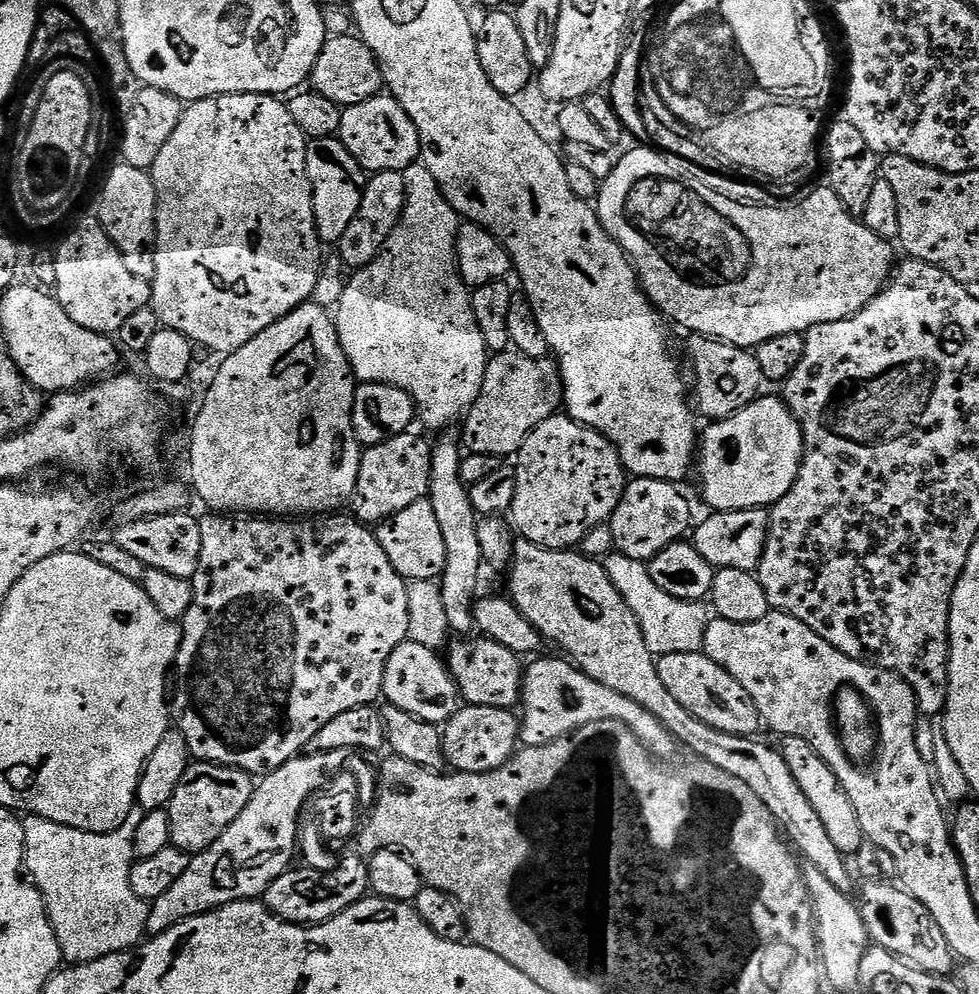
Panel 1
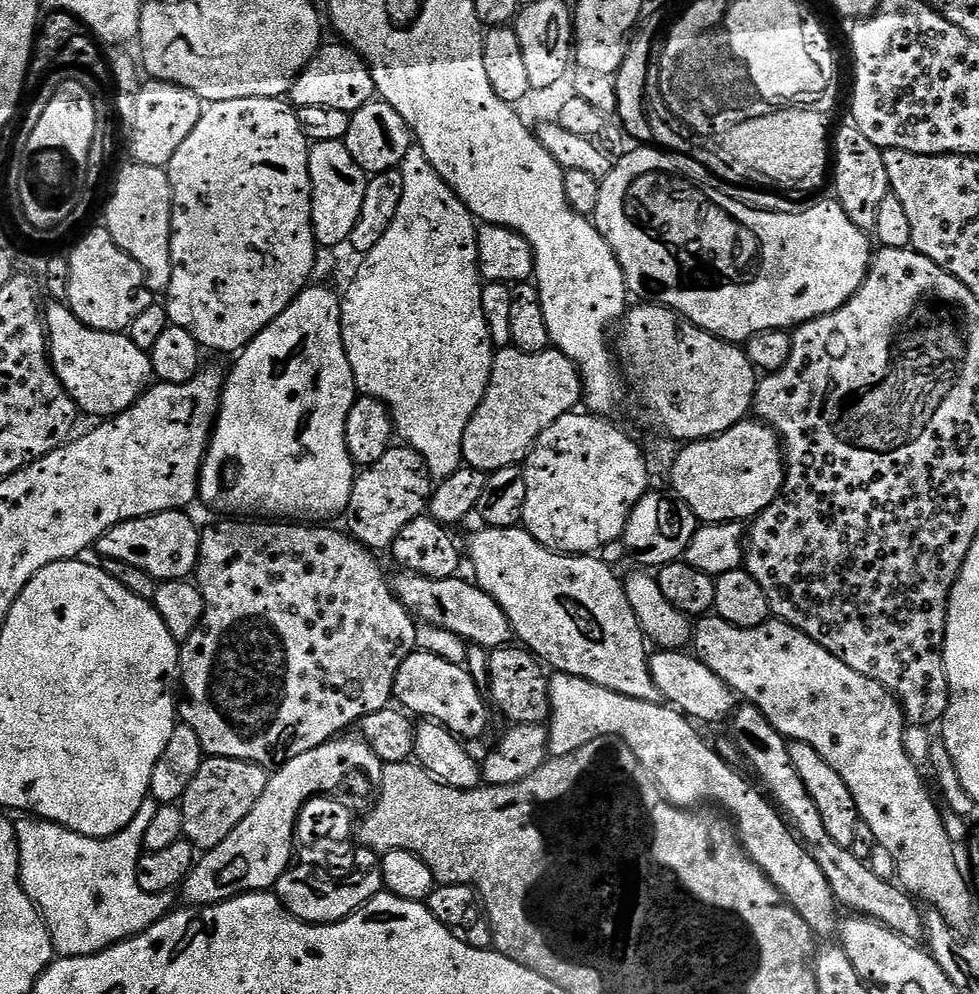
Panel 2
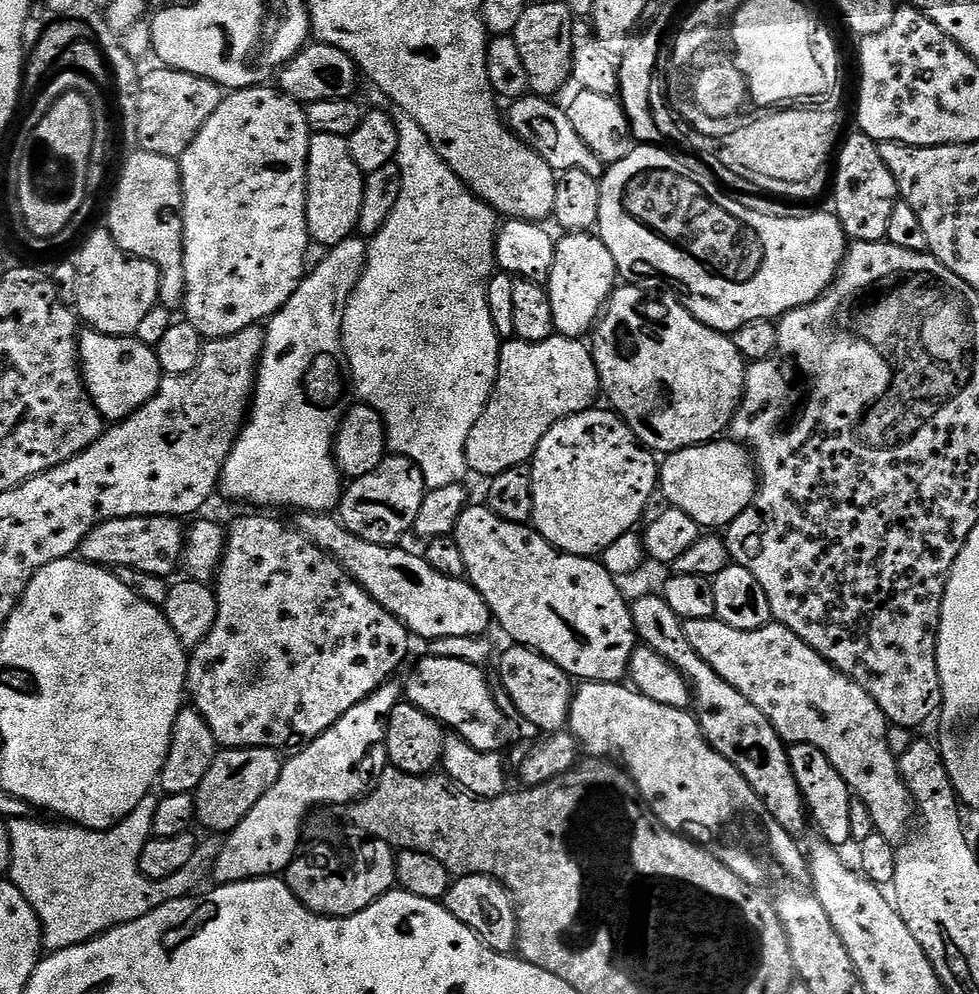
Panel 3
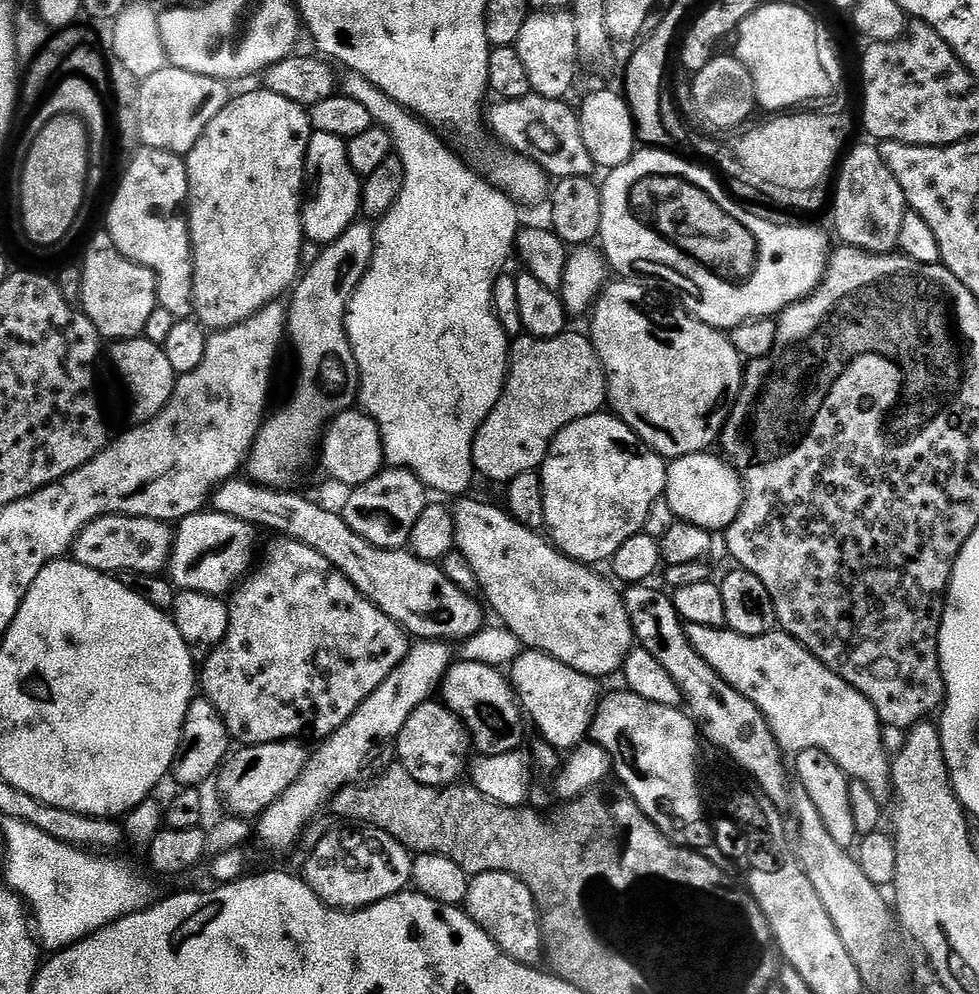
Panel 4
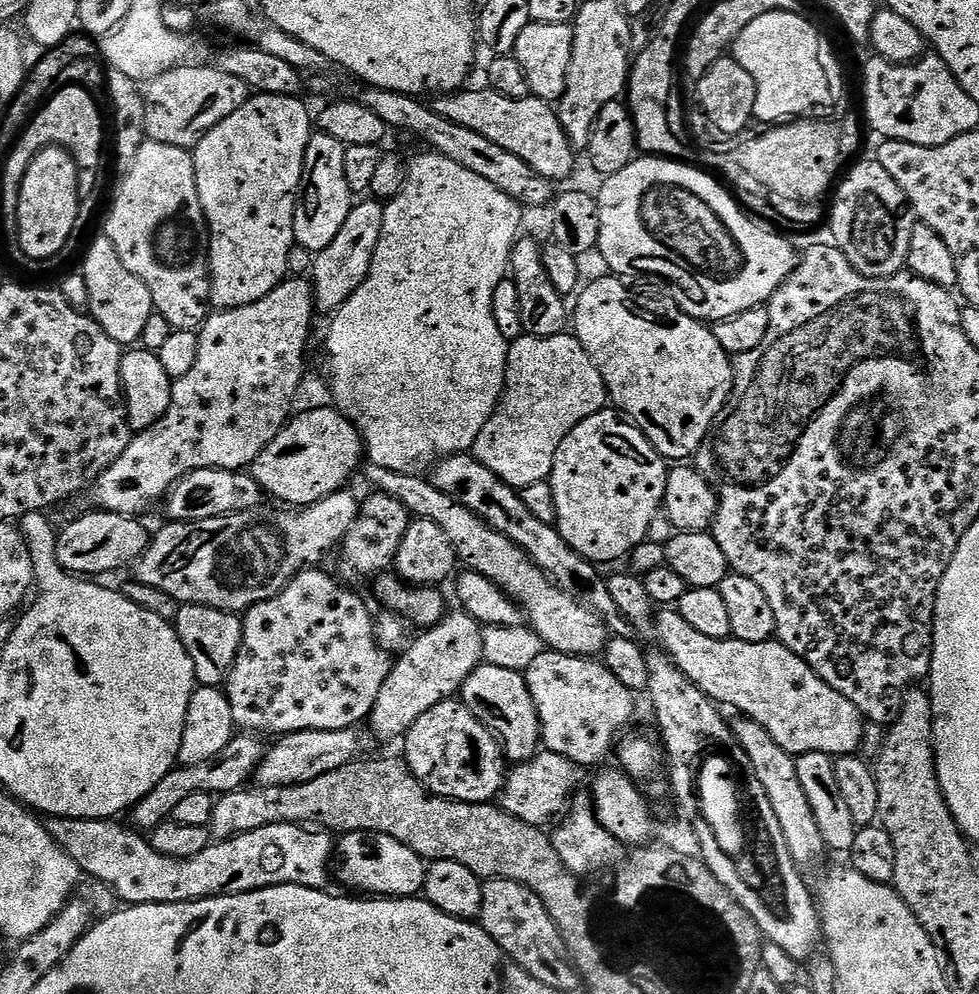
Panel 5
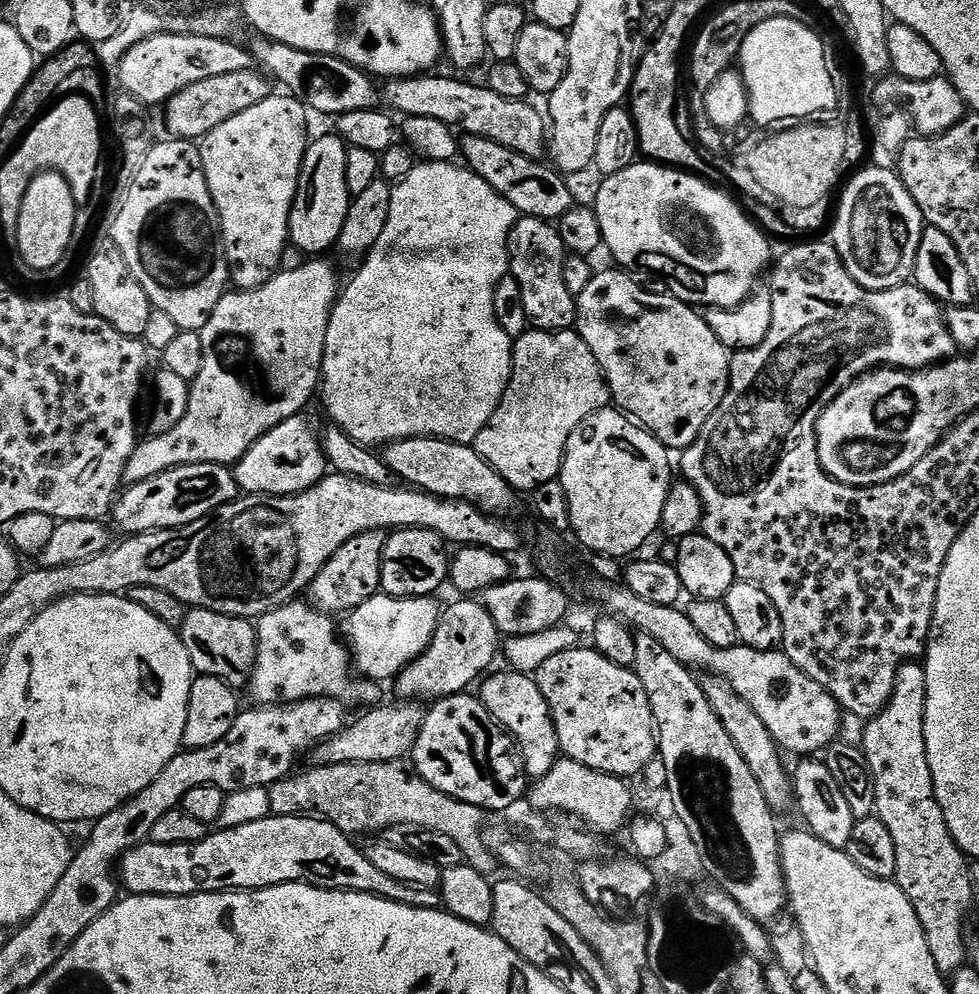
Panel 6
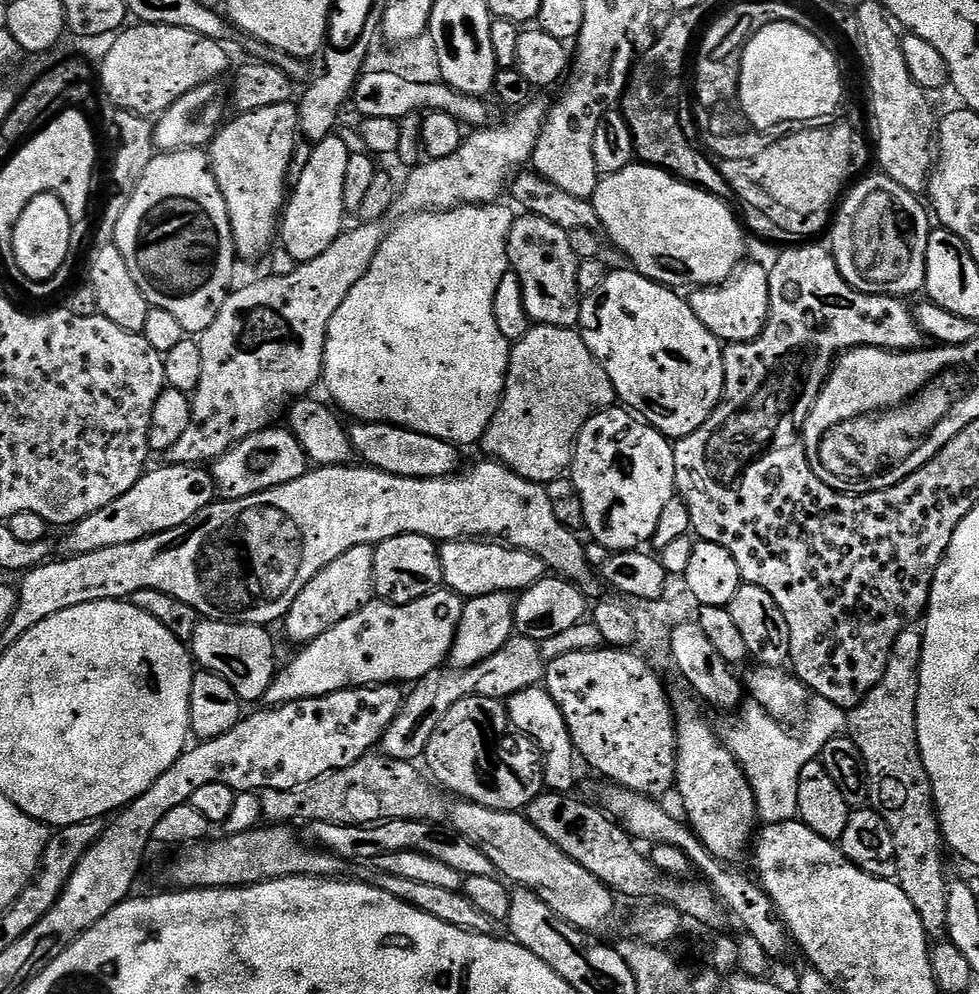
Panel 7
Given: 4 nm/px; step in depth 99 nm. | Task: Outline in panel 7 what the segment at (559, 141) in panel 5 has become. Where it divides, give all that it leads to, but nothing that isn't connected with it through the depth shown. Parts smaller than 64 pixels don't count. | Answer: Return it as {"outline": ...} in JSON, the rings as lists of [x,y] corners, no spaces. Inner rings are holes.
{"outline":[[[364,74],[356,83],[351,103],[356,104],[361,117],[390,118],[401,121],[406,116],[427,114],[429,112],[448,112],[454,119],[465,125],[484,126],[489,123],[488,108],[485,101],[478,96],[467,96],[454,91],[449,84],[439,82],[432,85],[409,83],[406,79],[393,74]]]}

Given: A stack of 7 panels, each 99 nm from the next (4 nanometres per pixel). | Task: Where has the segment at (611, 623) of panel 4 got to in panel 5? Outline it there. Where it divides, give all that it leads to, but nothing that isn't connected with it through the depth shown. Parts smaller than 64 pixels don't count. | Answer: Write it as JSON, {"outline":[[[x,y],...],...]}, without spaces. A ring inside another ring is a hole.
{"outline":[[[369,463],[363,469],[364,476],[373,484],[377,493],[386,493],[393,499],[400,500],[409,513],[419,514],[425,520],[433,520],[442,530],[446,530],[446,538],[456,548],[457,557],[464,560],[469,569],[498,585],[505,596],[512,597],[524,609],[527,623],[542,638],[545,649],[571,656],[585,658],[595,657],[603,653],[604,645],[610,639],[608,627],[603,620],[570,594],[566,594],[559,586],[549,580],[548,575],[530,559],[510,538],[506,538],[498,530],[494,530],[482,518],[478,518],[466,506],[462,506],[450,494],[442,494],[431,479],[412,476],[411,471],[395,472],[382,466]]]}

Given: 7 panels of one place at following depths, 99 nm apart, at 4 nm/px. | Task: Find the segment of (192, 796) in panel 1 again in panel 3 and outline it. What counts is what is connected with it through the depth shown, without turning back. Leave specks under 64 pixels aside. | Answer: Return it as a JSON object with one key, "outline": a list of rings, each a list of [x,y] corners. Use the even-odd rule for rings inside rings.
{"outline":[[[229,748],[221,751],[194,793],[199,827],[209,828],[207,831],[212,834],[233,832],[238,822],[254,810],[266,790],[278,782],[281,767],[282,756],[275,748]]]}

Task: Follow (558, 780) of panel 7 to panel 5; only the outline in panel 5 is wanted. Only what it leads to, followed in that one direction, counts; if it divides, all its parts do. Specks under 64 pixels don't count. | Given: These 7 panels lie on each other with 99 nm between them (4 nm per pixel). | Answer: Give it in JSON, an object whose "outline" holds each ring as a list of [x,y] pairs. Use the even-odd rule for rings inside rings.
{"outline":[[[481,663],[464,679],[460,687],[459,699],[500,741],[505,757],[513,765],[531,760],[542,744],[540,735],[540,719],[534,706],[534,698],[530,698],[530,690],[526,686],[523,675],[514,670],[502,670],[502,666]]]}

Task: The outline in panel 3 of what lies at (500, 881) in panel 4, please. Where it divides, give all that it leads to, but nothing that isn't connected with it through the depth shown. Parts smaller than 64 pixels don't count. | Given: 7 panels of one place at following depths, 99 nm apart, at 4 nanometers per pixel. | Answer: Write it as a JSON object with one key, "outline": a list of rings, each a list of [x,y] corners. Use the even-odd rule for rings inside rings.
{"outline":[[[470,874],[453,879],[442,903],[454,918],[458,918],[458,922],[462,922],[462,926],[470,926],[470,930],[474,930],[476,937],[490,950],[508,954],[517,947],[520,923],[516,920],[516,902],[493,876]]]}

